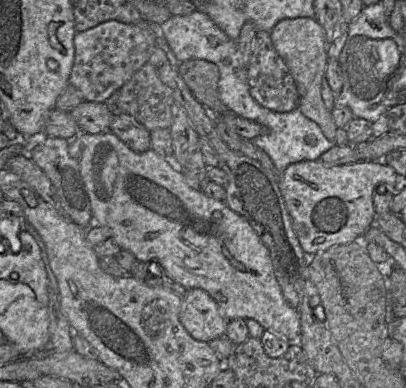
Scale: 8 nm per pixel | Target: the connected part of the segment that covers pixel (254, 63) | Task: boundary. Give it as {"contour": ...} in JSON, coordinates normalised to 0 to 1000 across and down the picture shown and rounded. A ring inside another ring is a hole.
{"contour":[[[631,80],[611,165],[611,216],[621,253],[655,281],[697,291],[734,276],[736,245],[727,209],[677,129],[660,80]]]}

